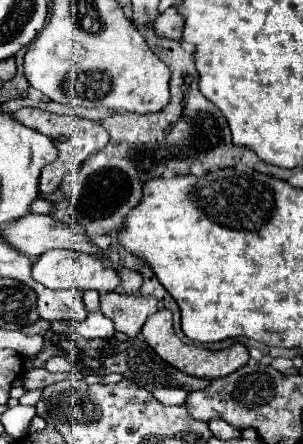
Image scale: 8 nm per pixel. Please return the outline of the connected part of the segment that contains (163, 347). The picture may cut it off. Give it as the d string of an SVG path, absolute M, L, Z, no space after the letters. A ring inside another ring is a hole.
M161 309L157 313L153 313L147 323L143 325L143 337L145 341L153 347L153 351L165 359L169 365L177 367L179 371L187 373L187 375L193 375L193 377L203 377L203 379L219 379L219 377L225 377L225 375L231 375L235 369L243 367L249 359L249 351L245 345L241 343L235 343L227 349L221 349L221 351L211 351L211 349L203 349L203 347L197 347L197 345L187 345L183 343L177 335L175 335L175 329L173 329L173 315L169 309Z

